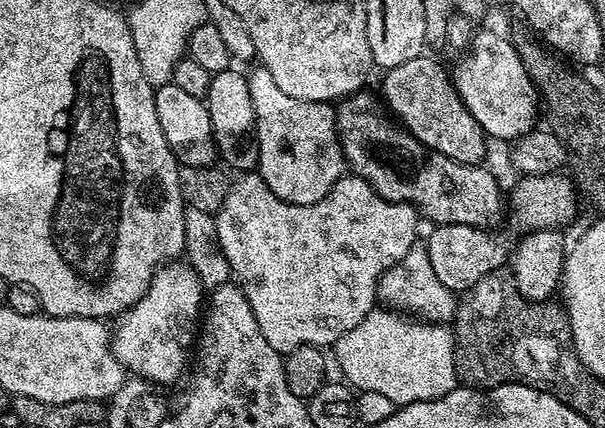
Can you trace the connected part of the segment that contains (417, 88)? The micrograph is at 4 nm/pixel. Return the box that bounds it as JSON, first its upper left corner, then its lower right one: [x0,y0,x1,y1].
[382,56,489,166]

